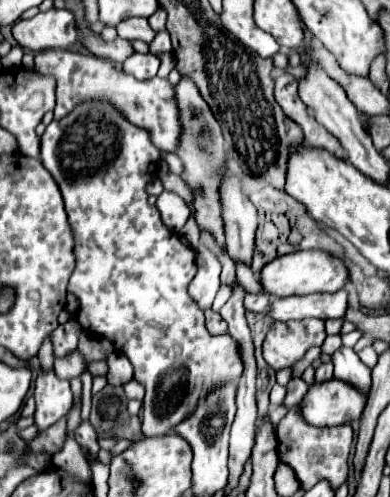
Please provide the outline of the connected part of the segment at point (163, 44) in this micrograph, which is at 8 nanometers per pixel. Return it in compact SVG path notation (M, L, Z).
M163 30L161 34L157 34L157 38L153 40L153 44L149 46L149 50L153 54L159 54L159 52L169 52L171 50L171 38L169 38L169 32Z

